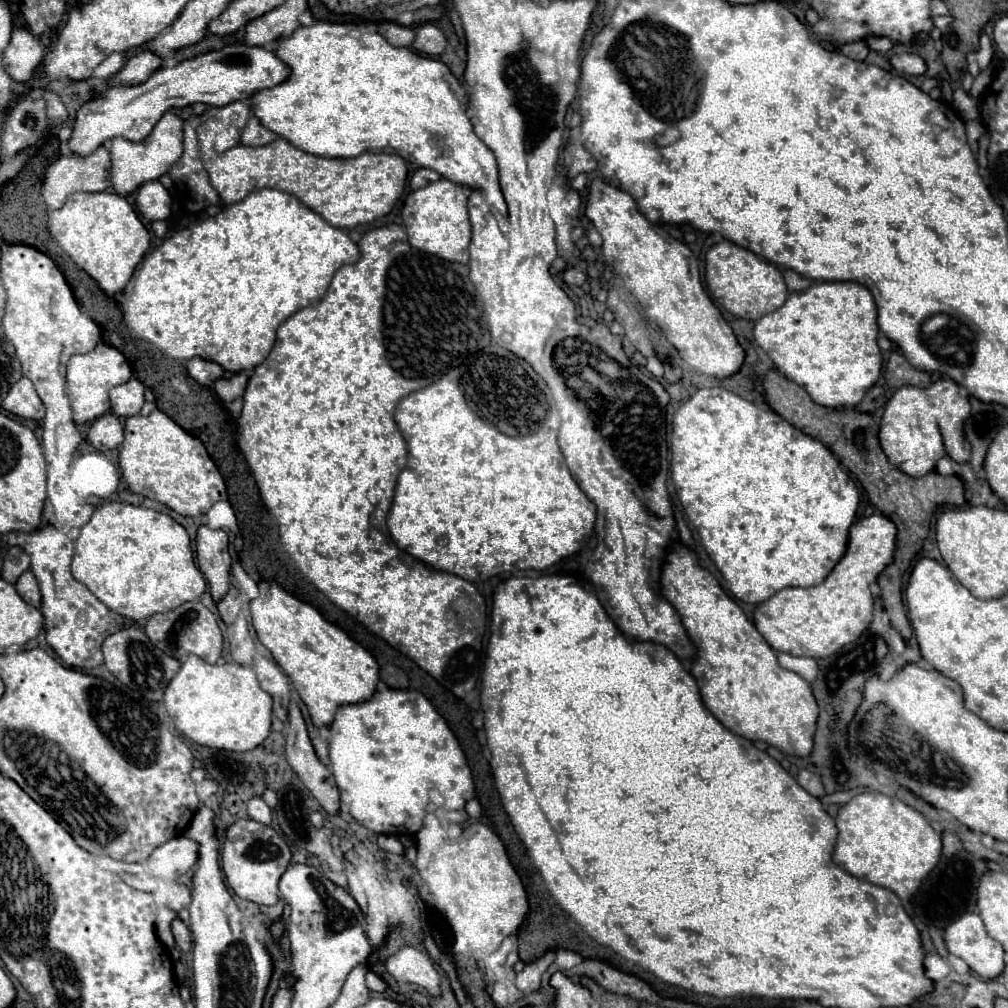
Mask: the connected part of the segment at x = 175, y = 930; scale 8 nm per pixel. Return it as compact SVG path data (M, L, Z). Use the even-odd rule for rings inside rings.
M176 917L176 919L172 921L172 935L174 935L174 939L176 939L176 945L178 945L182 951L188 951L188 949L192 947L190 929L188 929L188 925L186 925L180 917Z

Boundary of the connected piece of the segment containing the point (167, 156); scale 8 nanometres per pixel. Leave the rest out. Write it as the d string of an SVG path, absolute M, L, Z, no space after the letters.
M166 111L150 135L142 141L128 141L124 137L112 137L110 139L110 157L112 157L112 171L110 171L110 183L112 189L118 195L134 193L144 181L158 179L162 173L166 173L184 153L183 147L183 120L174 113Z

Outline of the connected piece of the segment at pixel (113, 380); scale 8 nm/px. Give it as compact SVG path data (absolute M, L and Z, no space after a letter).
M100 341L90 353L72 355L66 365L66 387L68 387L68 395L70 395L70 403L74 411L74 421L86 423L110 411L110 399L108 399L110 387L126 383L130 375L132 373L130 373L126 357L110 343Z

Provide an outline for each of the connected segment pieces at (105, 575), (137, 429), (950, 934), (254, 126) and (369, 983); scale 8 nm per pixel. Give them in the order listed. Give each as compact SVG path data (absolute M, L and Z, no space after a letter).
M122 501L98 505L74 539L72 577L84 583L110 611L128 619L166 613L180 603L198 599L207 585L194 565L188 533L164 513Z
M154 409L150 415L124 419L124 443L118 447L118 465L124 483L138 495L156 499L180 515L202 515L216 501L226 499L226 485L200 439L184 433L168 415Z
M980 909L964 913L944 929L944 943L952 955L958 955L968 967L986 979L994 979L1004 967L1004 949L994 941L980 919Z
M252 117L244 129L244 145L252 145L252 147L262 147L262 145L268 145L276 139L276 135L272 131L268 131L266 127L262 127L258 123L256 117Z
M372 971L366 975L366 986L371 992L385 992L388 988L386 982Z

